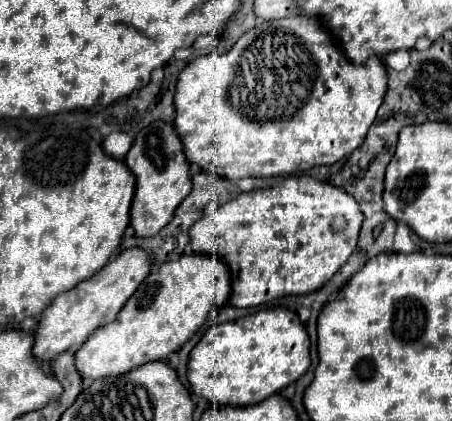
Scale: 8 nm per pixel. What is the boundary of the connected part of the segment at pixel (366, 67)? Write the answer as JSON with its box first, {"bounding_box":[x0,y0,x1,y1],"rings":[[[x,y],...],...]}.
{"bounding_box":[175,15,387,179],"rings":[[[295,15],[295,17],[287,17],[287,19],[277,19],[277,21],[267,21],[261,23],[257,27],[253,27],[251,31],[247,31],[245,35],[241,35],[241,39],[223,55],[219,53],[209,53],[203,57],[193,59],[177,77],[177,89],[175,89],[175,133],[183,143],[183,153],[187,157],[189,163],[195,163],[199,167],[203,167],[205,171],[223,177],[223,179],[243,179],[243,177],[277,177],[277,175],[294,175],[303,171],[308,171],[311,167],[317,165],[333,165],[343,157],[349,157],[353,153],[353,149],[357,149],[371,123],[375,121],[377,109],[383,103],[387,91],[387,71],[385,65],[379,57],[371,57],[367,59],[367,63],[363,65],[355,65],[355,63],[347,63],[347,57],[343,57],[341,49],[337,43],[331,43],[331,35],[329,31],[319,23],[319,19],[315,17],[305,17],[305,15]]]}

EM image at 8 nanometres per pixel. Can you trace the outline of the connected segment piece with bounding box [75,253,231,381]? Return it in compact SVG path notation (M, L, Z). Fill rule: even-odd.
M191 253L167 261L157 273L143 279L139 289L119 311L117 319L95 331L75 353L75 369L81 379L105 379L133 371L151 361L165 361L169 353L179 351L195 331L205 323L213 307L223 307L229 299L231 277L223 261Z

